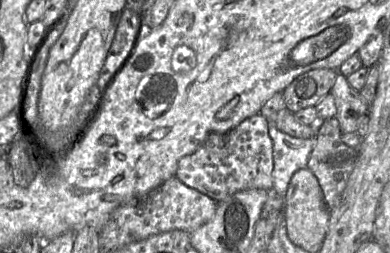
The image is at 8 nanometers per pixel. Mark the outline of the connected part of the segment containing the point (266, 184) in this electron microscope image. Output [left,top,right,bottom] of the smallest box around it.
[175,113,273,202]

